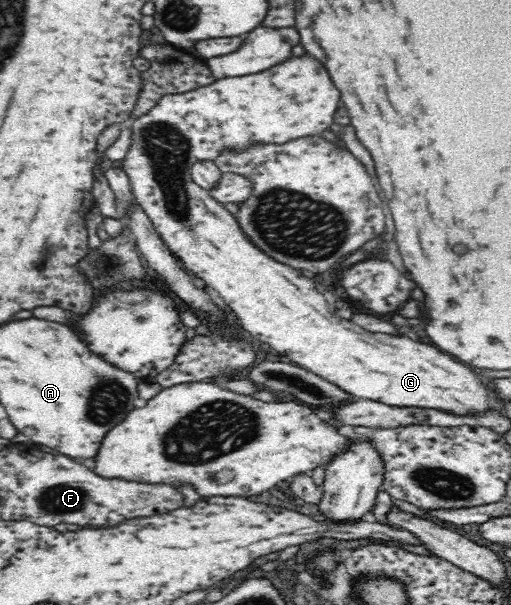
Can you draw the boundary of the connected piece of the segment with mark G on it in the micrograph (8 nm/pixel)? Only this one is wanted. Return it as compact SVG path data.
M301 55L301 57L291 57L287 61L283 61L281 65L275 65L273 69L267 69L263 73L255 73L255 75L247 75L247 77L229 77L229 79L223 79L223 81L215 81L213 85L203 86L199 89L193 89L187 93L173 93L173 95L165 95L157 101L157 105L153 105L153 109L142 117L132 118L127 125L133 130L132 142L130 145L127 156L121 162L121 168L125 170L125 175L129 177L131 188L133 189L134 201L145 210L145 213L149 216L153 227L156 228L157 233L162 237L164 243L168 246L168 249L173 253L173 256L177 260L181 260L185 269L203 279L206 287L211 287L217 291L217 295L225 301L227 305L235 312L237 319L240 319L243 327L253 336L257 337L259 341L268 343L275 351L278 351L281 355L285 355L287 359L291 359L292 363L300 365L302 368L315 373L319 377L338 385L343 391L361 397L362 400L379 401L381 403L395 406L395 407L429 407L429 409L438 409L439 411L445 411L445 413L453 413L453 415L473 415L473 413L483 413L487 409L493 409L489 405L489 387L479 379L477 373L473 373L469 367L465 367L463 363L451 359L447 353L431 347L431 345L425 345L425 343L419 343L419 341L413 341L407 335L393 335L392 333L371 333L366 329L363 329L360 325L353 323L349 319L341 318L335 310L335 302L337 297L331 292L325 289L321 283L315 283L313 279L309 279L297 269L291 269L289 265L279 263L279 261L273 261L271 257L261 253L241 231L236 217L229 213L223 206L223 203L218 203L213 198L209 197L208 191L196 185L191 178L190 167L199 160L214 161L223 153L223 147L233 147L233 149L243 149L251 143L287 143L291 139L297 139L297 137L307 137L307 135L317 135L325 129L329 129L329 125L333 123L333 117L335 117L335 111L339 107L339 93L337 93L337 87L333 85L327 69L315 59L315 57L309 57L309 55Z

